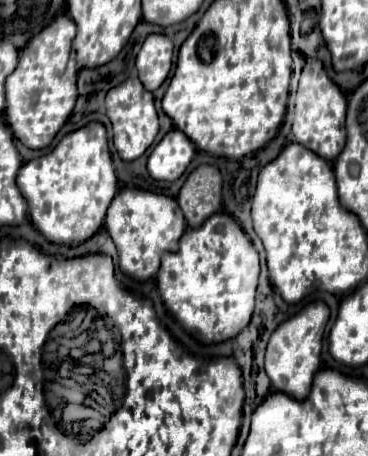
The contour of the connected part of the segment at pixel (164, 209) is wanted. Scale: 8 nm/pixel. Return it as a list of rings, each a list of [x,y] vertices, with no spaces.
[[[126,188],[120,190],[110,204],[106,228],[116,244],[120,270],[138,282],[146,282],[158,274],[162,254],[178,250],[178,240],[186,230],[186,218],[174,198]]]

